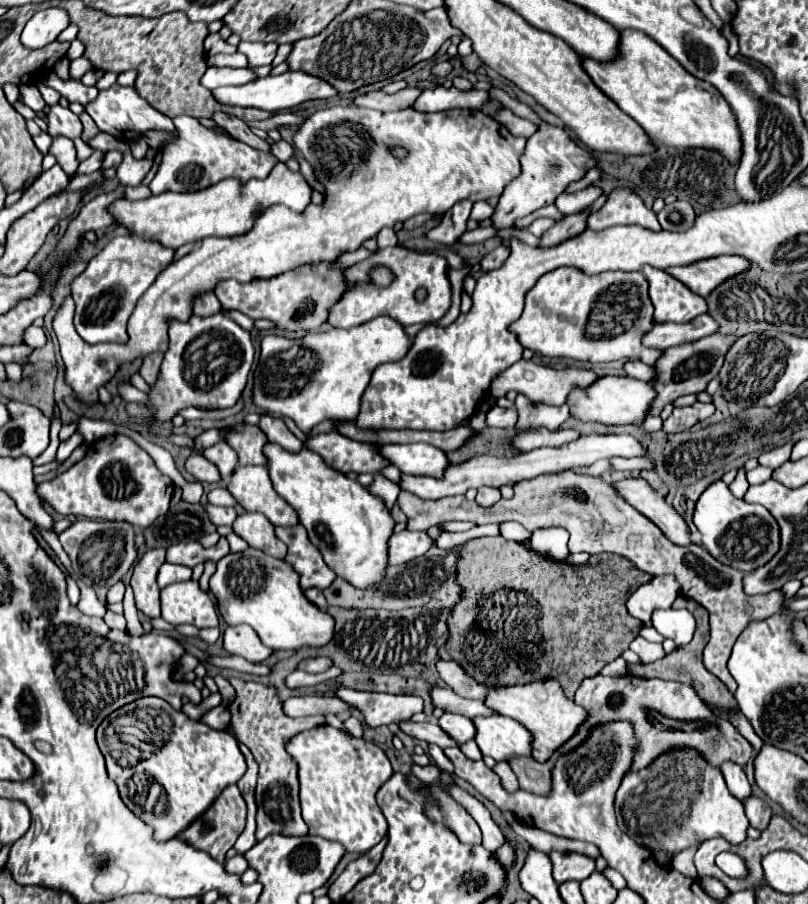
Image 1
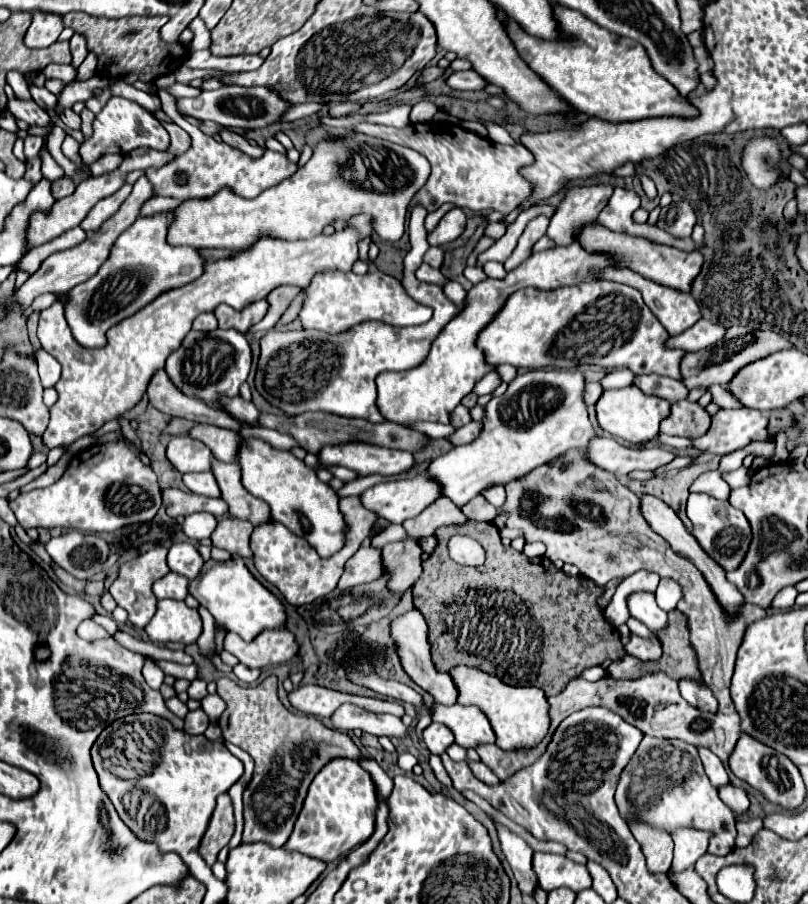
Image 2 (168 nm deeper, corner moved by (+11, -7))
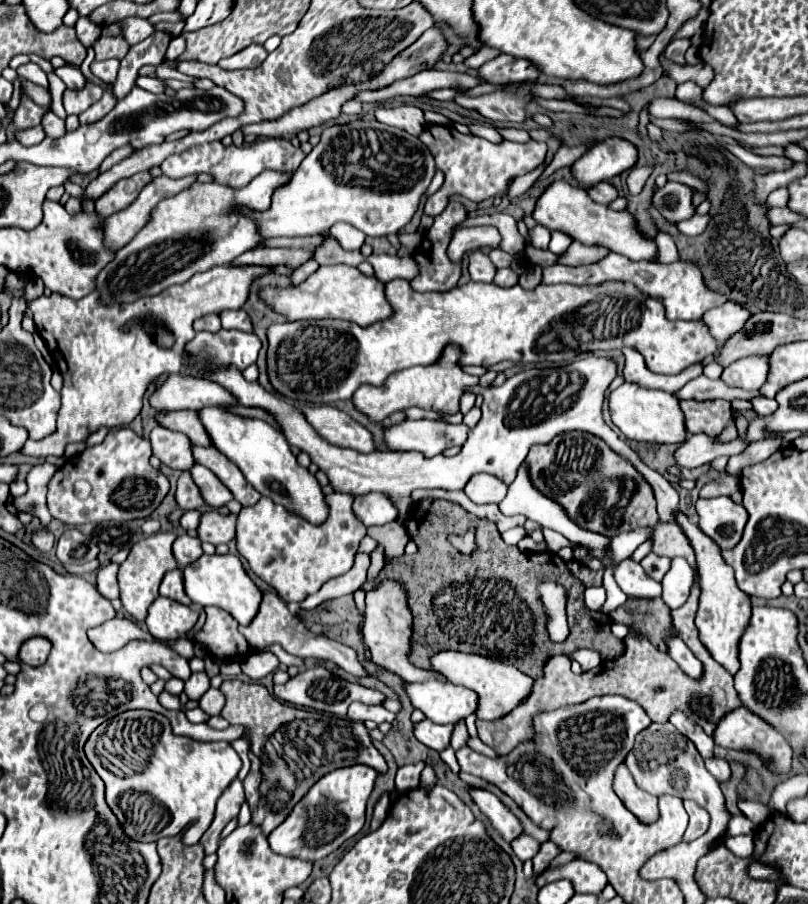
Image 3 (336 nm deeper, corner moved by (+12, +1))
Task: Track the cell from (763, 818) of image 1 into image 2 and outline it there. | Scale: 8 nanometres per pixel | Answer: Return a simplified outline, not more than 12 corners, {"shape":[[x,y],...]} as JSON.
{"shape":[[737,786],[719,790],[719,798],[735,812],[749,810],[747,794]]}

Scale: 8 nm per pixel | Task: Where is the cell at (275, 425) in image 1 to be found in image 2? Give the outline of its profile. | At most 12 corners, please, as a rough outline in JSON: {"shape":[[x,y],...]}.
{"shape":[[241,396],[221,398],[233,416],[259,424],[261,412]]}

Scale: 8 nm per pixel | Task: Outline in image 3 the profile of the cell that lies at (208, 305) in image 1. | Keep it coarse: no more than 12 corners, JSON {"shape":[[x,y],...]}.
{"shape":[[208,314],[194,322],[196,332],[218,332],[220,316]]}

